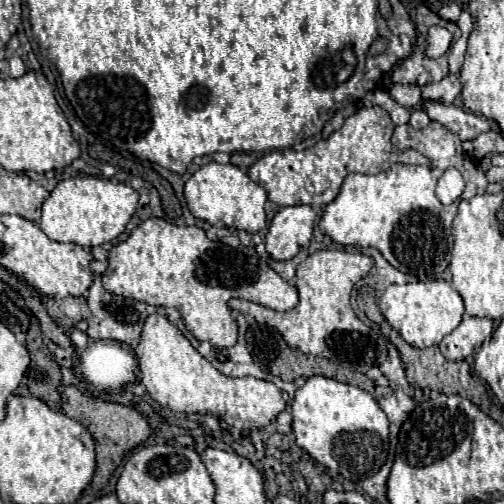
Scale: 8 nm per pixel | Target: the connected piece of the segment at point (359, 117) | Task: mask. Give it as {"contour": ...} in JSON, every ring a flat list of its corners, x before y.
{"contour":[[380,106,360,108,356,114,344,120,340,130,332,132,328,138,320,140,312,148,300,152,292,148,272,150,270,154,262,156,250,166,248,176,266,190,268,200,276,206,324,206,338,196,340,184,346,174,376,174,390,168,392,132,394,122,390,120,386,110,382,110]]}

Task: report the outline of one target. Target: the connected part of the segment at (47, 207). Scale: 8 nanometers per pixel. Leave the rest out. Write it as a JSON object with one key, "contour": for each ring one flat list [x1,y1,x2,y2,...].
{"contour":[[78,176,58,182,42,204,42,232,54,242,74,242,82,248,94,248,114,240,124,232,138,204,138,192,114,178]]}

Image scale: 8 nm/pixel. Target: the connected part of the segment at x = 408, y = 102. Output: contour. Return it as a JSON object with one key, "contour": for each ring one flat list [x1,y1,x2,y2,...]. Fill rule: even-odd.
{"contour":[[392,84,390,96,392,96,398,104,406,106,408,110,412,110,412,108,422,100,418,86,404,86,404,84]]}

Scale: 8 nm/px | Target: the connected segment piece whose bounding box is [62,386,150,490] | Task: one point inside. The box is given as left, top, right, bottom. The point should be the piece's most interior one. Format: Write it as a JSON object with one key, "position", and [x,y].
{"position":[114,427]}

